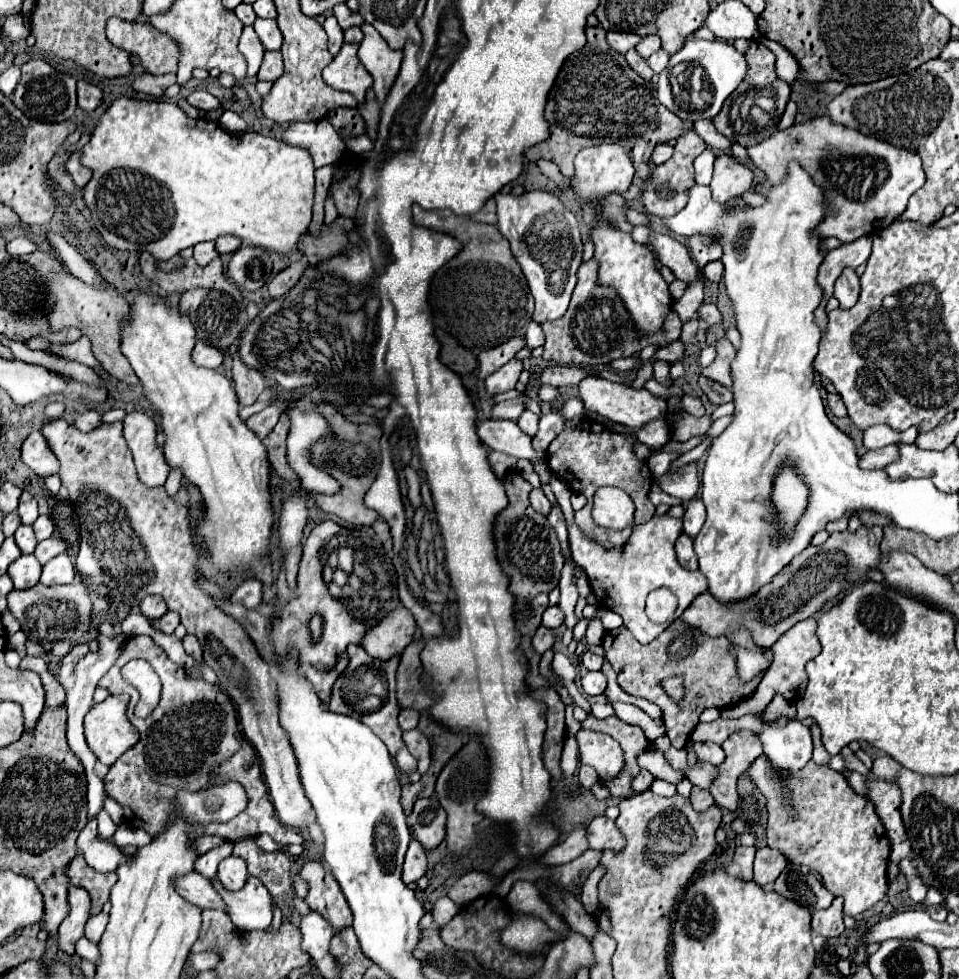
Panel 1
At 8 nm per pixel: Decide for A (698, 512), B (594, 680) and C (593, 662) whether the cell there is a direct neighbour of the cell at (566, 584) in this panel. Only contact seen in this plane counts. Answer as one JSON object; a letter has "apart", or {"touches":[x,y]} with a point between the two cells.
{"A":"apart","B":"apart","C":"apart"}

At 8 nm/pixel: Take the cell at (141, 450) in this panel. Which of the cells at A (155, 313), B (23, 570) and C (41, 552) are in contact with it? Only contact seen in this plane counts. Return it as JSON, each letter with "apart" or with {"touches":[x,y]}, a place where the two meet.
{"A":{"touches":[165,458]},"B":"apart","C":"apart"}

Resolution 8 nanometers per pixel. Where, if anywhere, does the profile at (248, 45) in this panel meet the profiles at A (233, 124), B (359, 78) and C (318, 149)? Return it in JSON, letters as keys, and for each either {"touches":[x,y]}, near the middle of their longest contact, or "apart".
{"A":"apart","B":"apart","C":"apart"}

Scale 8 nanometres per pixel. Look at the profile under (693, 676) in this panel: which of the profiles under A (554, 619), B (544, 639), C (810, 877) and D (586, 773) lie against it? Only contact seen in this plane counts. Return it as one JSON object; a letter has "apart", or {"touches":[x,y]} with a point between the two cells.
{"A":"apart","B":"apart","C":"apart","D":"apart"}

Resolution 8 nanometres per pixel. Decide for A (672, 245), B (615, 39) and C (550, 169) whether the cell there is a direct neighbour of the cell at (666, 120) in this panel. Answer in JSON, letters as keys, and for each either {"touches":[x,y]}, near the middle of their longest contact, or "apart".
{"A":"apart","B":{"touches":[611,46]},"C":{"touches":[554,164]}}

